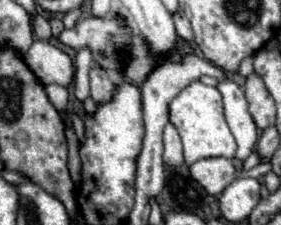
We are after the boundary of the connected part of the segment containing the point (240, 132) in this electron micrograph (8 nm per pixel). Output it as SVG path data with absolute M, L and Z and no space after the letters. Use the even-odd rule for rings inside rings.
M224 80L218 84L218 90L224 96L224 112L226 112L226 122L238 142L238 152L236 158L244 162L252 152L258 142L258 128L248 112L248 104L244 98L242 86L238 86L232 80Z

